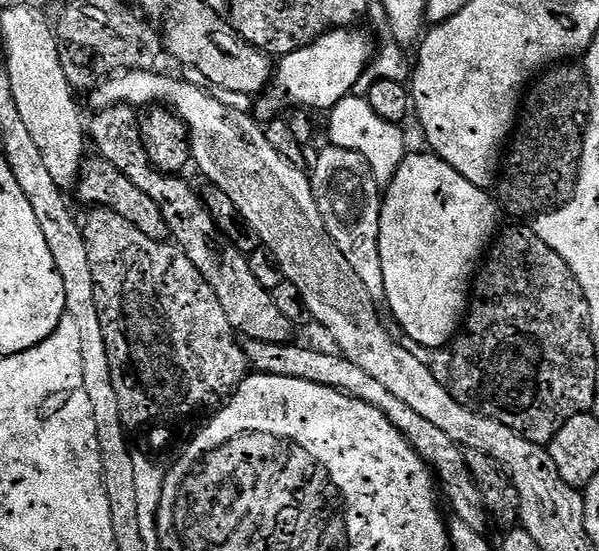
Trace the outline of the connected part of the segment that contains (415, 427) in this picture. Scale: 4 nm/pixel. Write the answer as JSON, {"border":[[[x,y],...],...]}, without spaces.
{"border":[[[246,338],[243,345],[245,358],[256,373],[307,380],[311,384],[342,390],[344,394],[351,395],[355,400],[363,400],[363,404],[371,404],[379,408],[379,412],[383,412],[383,416],[387,416],[387,420],[395,424],[398,432],[409,441],[411,448],[415,448],[415,452],[439,479],[440,493],[444,497],[445,494],[449,497],[449,506],[455,514],[453,516],[475,532],[485,534],[488,531],[491,515],[485,504],[485,493],[481,491],[481,485],[471,472],[466,451],[458,442],[451,440],[451,436],[447,436],[443,428],[431,424],[431,420],[419,416],[419,412],[403,404],[403,400],[399,400],[380,380],[375,380],[375,376],[359,368],[359,364],[351,364],[351,360],[347,360],[340,352],[328,354],[325,350],[312,350],[309,346],[297,346],[296,341],[267,344],[267,340]]]}

